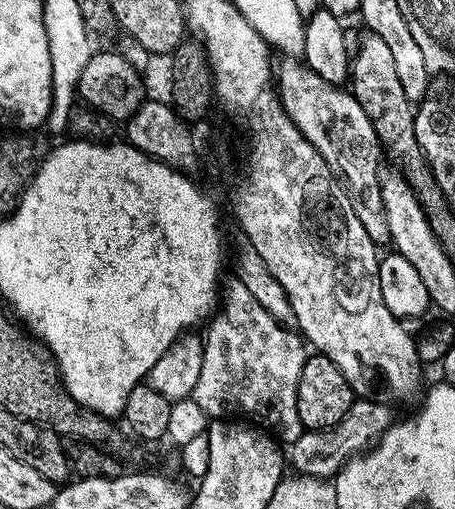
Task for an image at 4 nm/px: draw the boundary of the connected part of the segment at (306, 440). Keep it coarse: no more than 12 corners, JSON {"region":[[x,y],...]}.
{"region":[[355,398],[334,427],[289,444],[300,475],[337,476],[395,422],[391,404]]}

